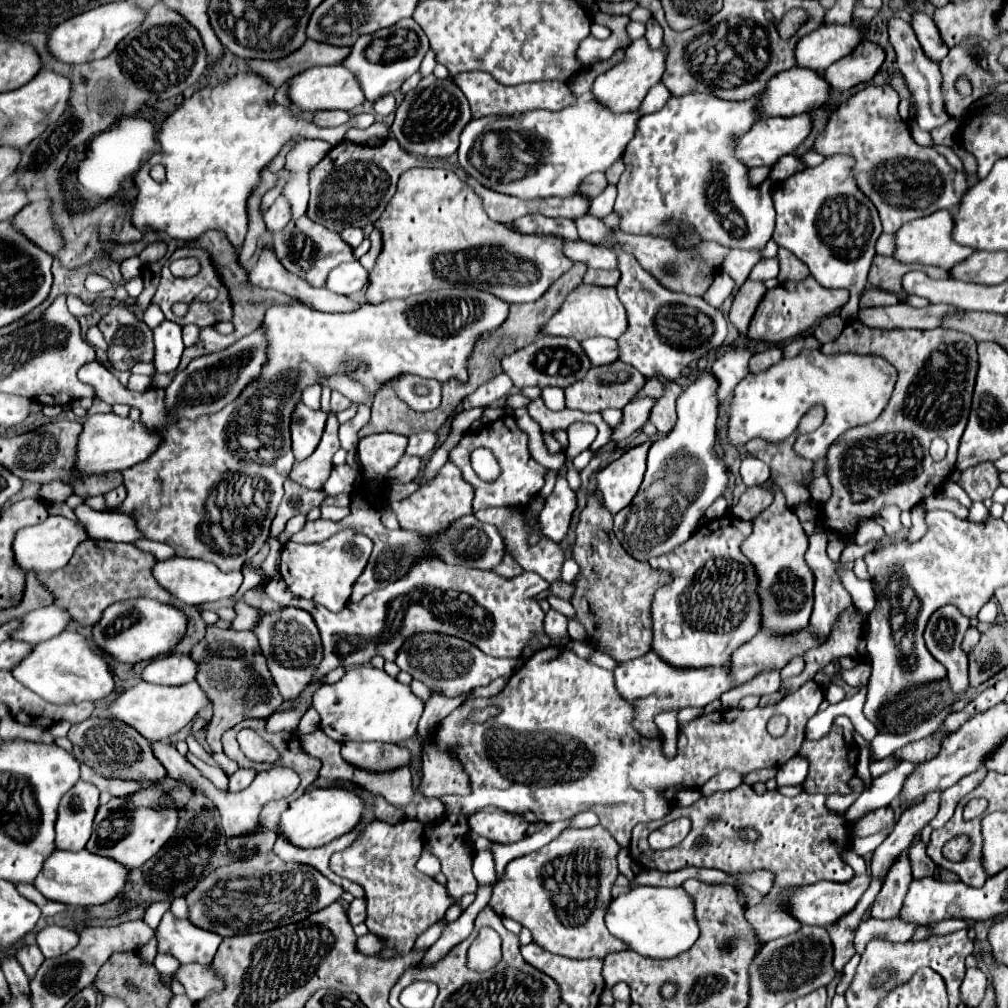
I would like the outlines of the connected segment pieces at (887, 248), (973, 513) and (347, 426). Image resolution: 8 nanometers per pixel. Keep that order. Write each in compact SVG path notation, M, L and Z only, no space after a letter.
M882 233L875 245L877 254L893 256L895 248L895 236L893 234Z
M973 502L970 510L968 519L973 522L984 522L989 514L989 510L985 507L982 502Z
M359 405L359 413L356 413L355 417L350 419L349 422L340 425L338 437L345 451L351 451L351 449L357 447L357 441L359 441L357 431L369 421L369 415L371 415L371 409Z

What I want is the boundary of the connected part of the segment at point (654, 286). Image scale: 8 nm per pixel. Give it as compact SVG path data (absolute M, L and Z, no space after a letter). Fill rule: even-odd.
M617 243L611 247L611 251L617 255L621 279L617 283L617 293L621 303L627 309L629 329L619 343L621 361L633 365L639 369L647 379L663 377L667 381L675 381L681 371L691 363L707 355L707 351L721 347L727 337L727 319L725 315L705 303L701 297L695 295L681 295L675 291L669 291L653 279L639 263L623 251Z

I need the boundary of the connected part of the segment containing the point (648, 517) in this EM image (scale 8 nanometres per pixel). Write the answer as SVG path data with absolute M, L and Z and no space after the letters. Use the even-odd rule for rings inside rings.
M699 373L699 377L683 391L677 399L677 425L675 429L651 443L647 457L647 473L645 479L631 501L623 511L615 515L615 535L629 555L635 559L647 561L651 557L663 555L665 551L673 551L673 547L681 545L693 531L697 531L697 523L705 509L719 497L723 497L727 489L727 467L715 453L715 421L717 421L717 387L719 381L711 373Z

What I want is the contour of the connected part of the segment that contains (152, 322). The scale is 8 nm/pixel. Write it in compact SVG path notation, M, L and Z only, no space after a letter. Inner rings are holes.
M149 305L145 311L143 311L143 317L141 317L143 323L147 323L149 327L157 327L161 321L165 321L165 315L163 311L157 307L157 305Z

